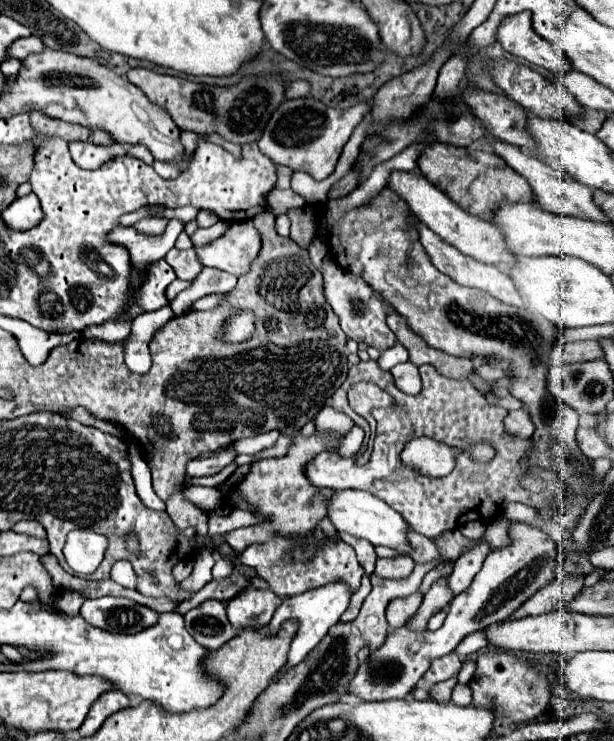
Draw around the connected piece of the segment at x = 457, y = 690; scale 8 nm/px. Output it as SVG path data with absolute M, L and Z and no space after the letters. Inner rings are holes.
M457 684L453 688L453 694L451 694L451 702L457 704L457 706L469 706L473 702L473 696L471 696L471 688L467 684Z

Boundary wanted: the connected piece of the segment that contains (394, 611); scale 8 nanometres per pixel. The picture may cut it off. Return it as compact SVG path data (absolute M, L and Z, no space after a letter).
M415 592L415 594L409 594L405 598L393 598L387 606L387 622L391 628L401 628L405 624L407 618L411 618L417 608L421 606L421 600L423 600L423 594L421 592Z

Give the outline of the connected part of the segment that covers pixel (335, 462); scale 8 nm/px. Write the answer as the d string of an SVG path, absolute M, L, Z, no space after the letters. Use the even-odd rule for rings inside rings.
M375 360L359 362L357 366L351 366L347 380L335 392L331 406L343 414L347 414L351 408L347 400L347 393L351 384L355 382L373 382L387 390L397 402L397 408L381 408L373 410L373 418L377 420L375 435L375 450L371 454L369 464L355 466L355 456L343 458L337 454L321 452L309 466L307 466L307 478L321 488L335 488L335 490L365 490L373 496L387 502L391 508L399 510L399 514L411 524L411 528L417 534L423 534L427 538L437 538L439 534L447 530L459 528L469 516L475 520L487 520L489 516L497 516L503 502L521 502L527 506L543 506L549 496L541 494L529 494L523 490L517 482L519 472L523 472L523 456L531 448L531 440L521 440L513 434L509 434L503 426L503 418L509 414L507 408L489 404L479 390L471 386L471 382L457 382L447 380L445 376L439 376L435 368L423 366L421 368L423 378L423 390L417 396L407 396L401 390L397 390L391 372L385 372L379 368ZM417 436L427 436L437 442L443 442L447 446L455 448L467 448L473 440L489 440L497 454L487 464L473 462L467 454L455 456L455 468L451 474L443 478L427 478L419 476L417 470L407 468L401 462L401 452L405 444Z

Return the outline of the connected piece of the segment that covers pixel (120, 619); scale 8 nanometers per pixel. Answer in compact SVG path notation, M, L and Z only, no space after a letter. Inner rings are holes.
M95 598L85 600L81 606L81 616L103 630L109 632L141 632L149 628L159 618L157 612L127 600L127 598Z

